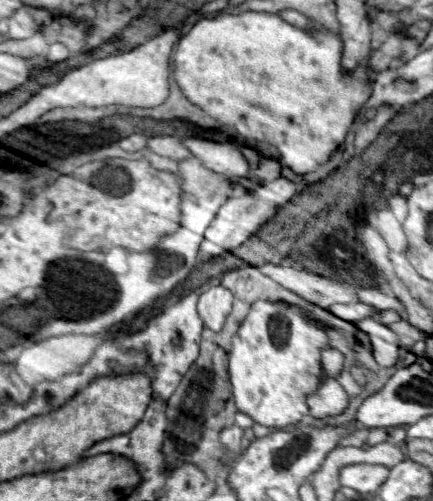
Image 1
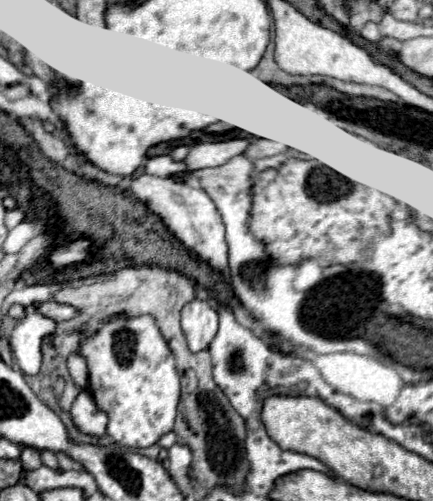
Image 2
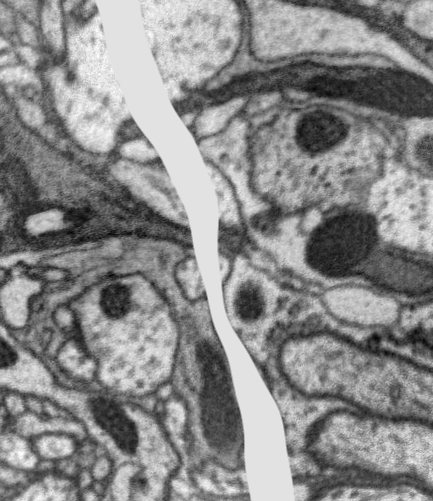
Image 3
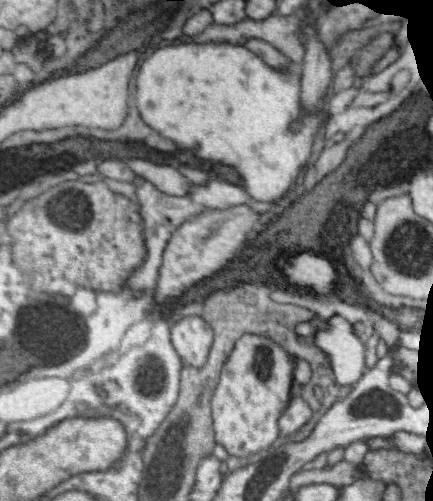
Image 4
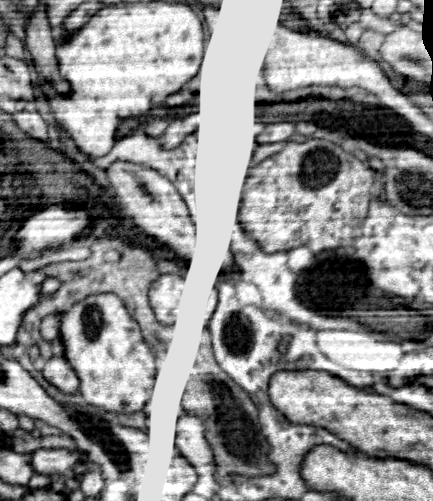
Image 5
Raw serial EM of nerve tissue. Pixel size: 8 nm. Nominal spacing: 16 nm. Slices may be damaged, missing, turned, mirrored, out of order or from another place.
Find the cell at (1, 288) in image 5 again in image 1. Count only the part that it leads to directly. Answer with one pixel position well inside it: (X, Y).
(383, 340)

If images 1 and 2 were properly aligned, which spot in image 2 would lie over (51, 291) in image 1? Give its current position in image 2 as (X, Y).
(371, 306)

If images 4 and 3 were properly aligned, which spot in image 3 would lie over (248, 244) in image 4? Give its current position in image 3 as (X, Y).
(124, 197)

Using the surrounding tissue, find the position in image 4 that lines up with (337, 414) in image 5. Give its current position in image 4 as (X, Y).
(57, 462)

